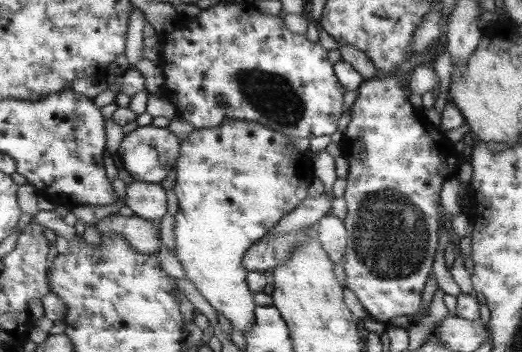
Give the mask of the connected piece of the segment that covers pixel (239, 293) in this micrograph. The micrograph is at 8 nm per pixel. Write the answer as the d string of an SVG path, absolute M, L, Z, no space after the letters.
M229 119L216 129L195 129L182 140L182 151L176 165L177 178L173 191L180 202L176 217L177 247L174 255L188 278L211 306L232 321L243 334L254 320L254 294L247 286L243 254L251 249L267 230L306 198L306 188L312 182L310 162L302 162L305 152L290 148L289 138L256 122Z

